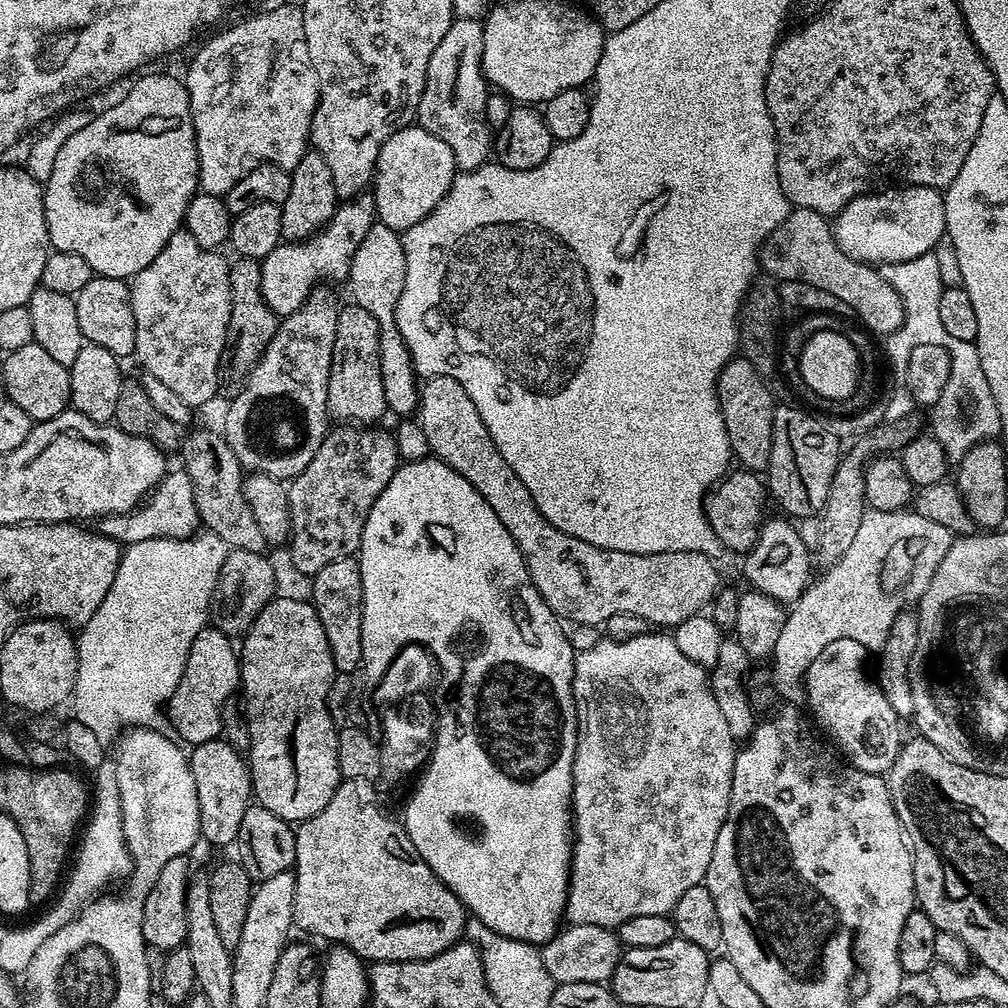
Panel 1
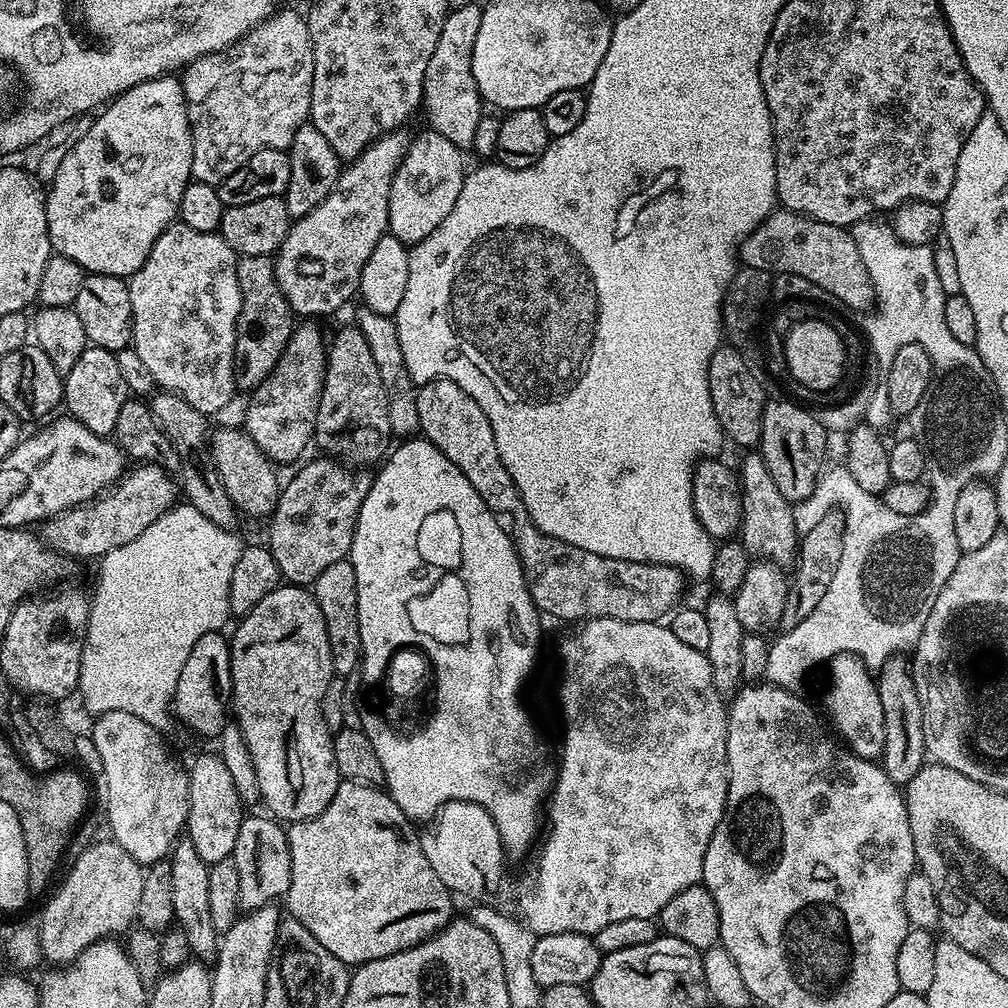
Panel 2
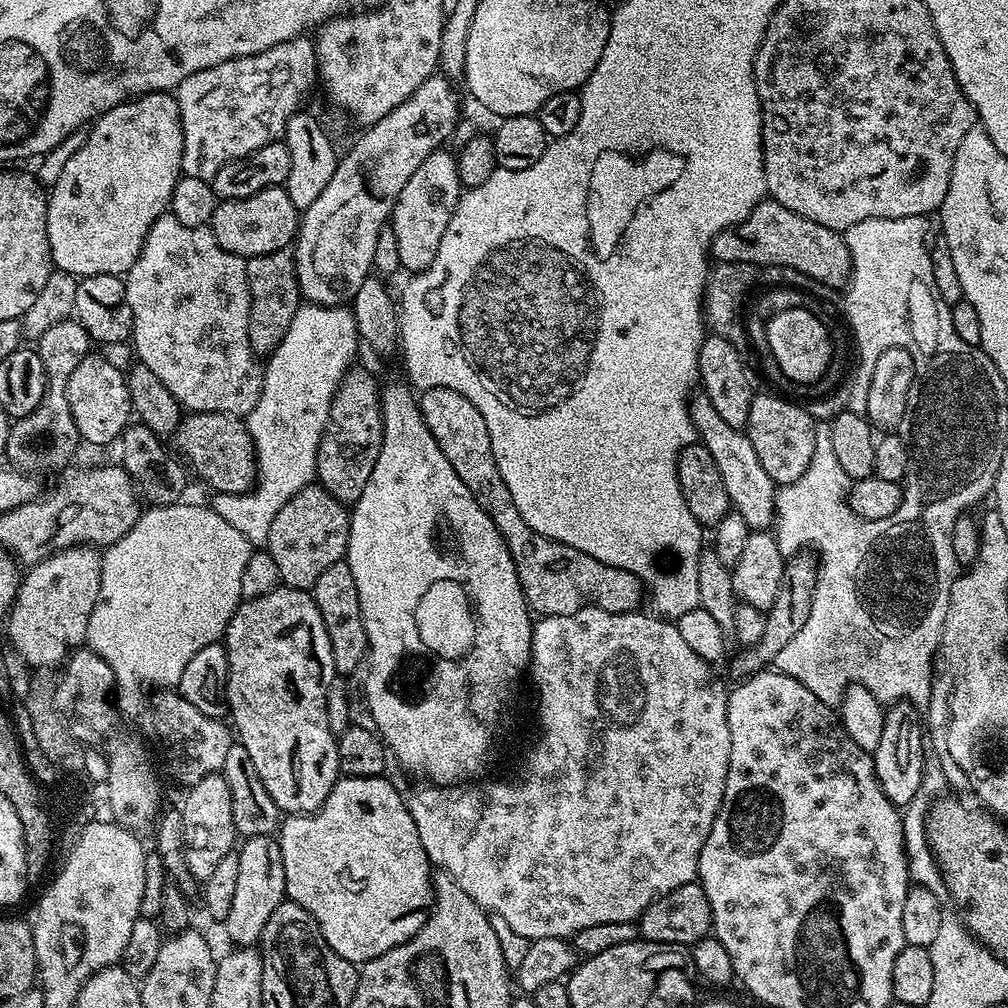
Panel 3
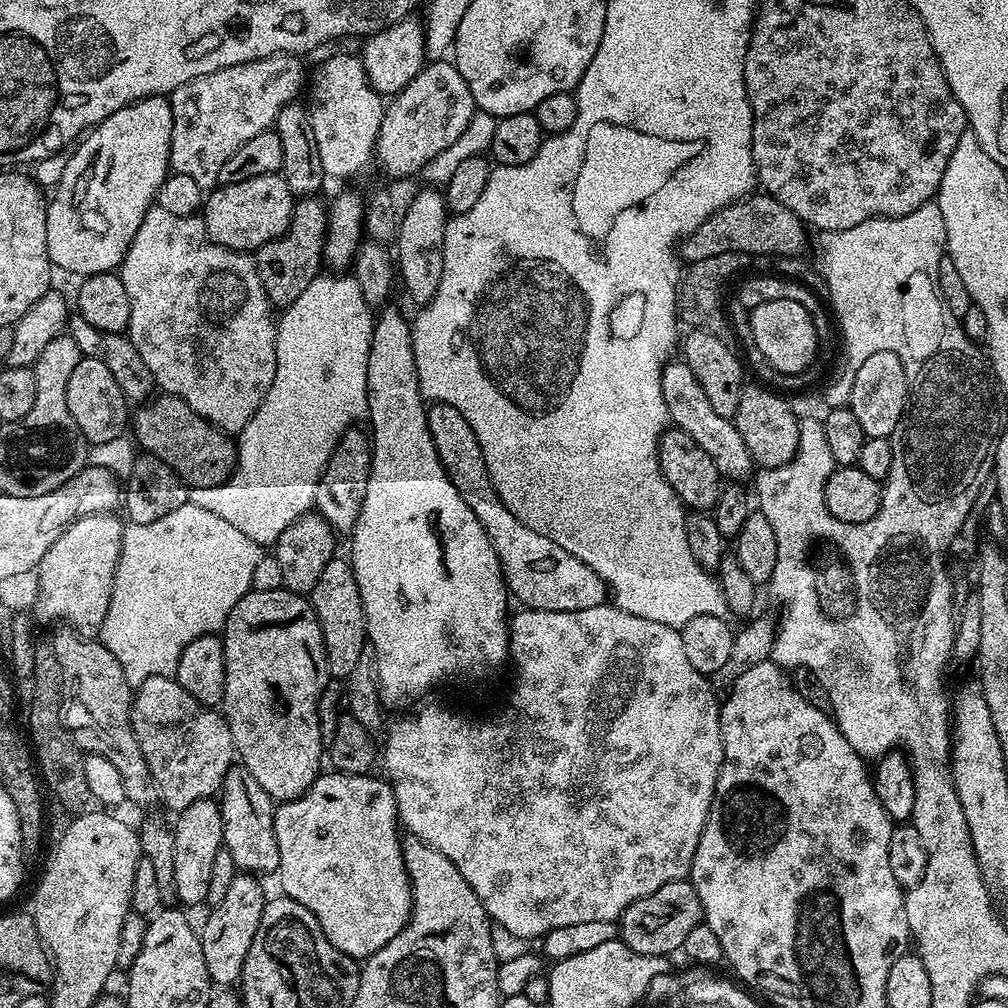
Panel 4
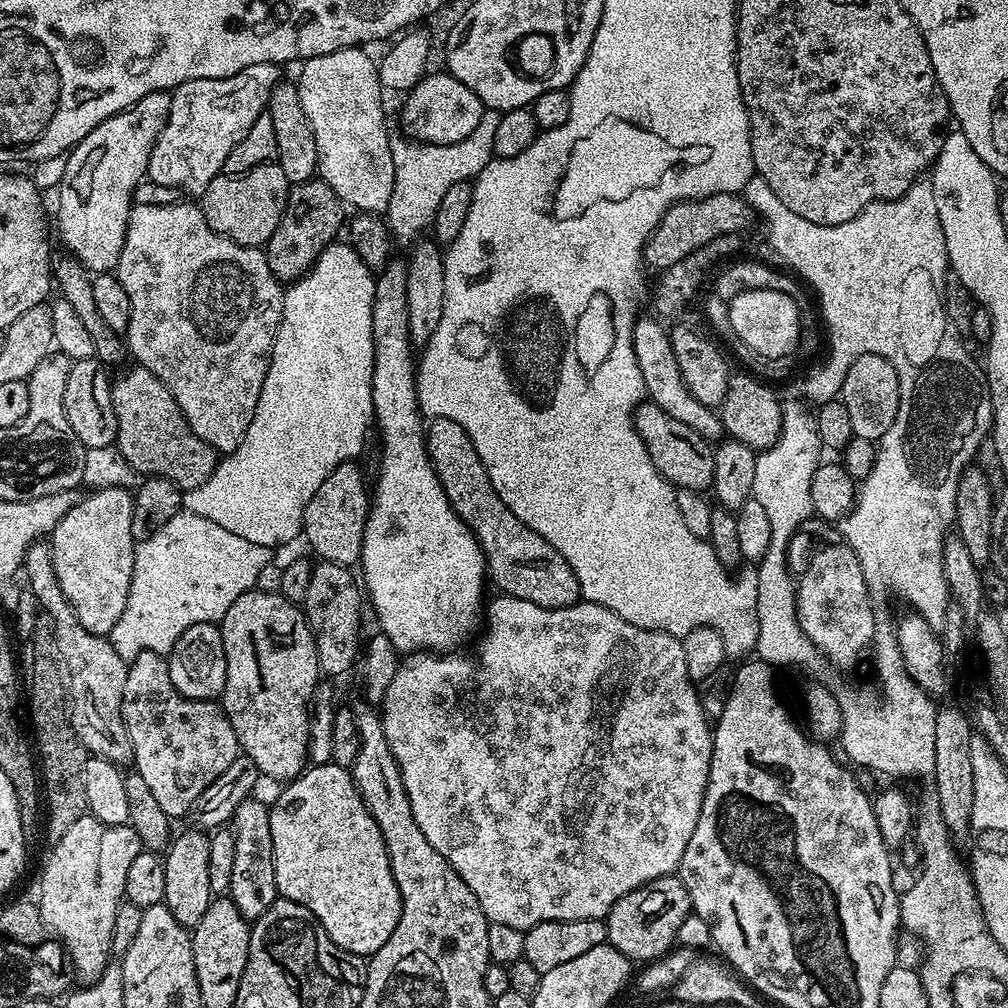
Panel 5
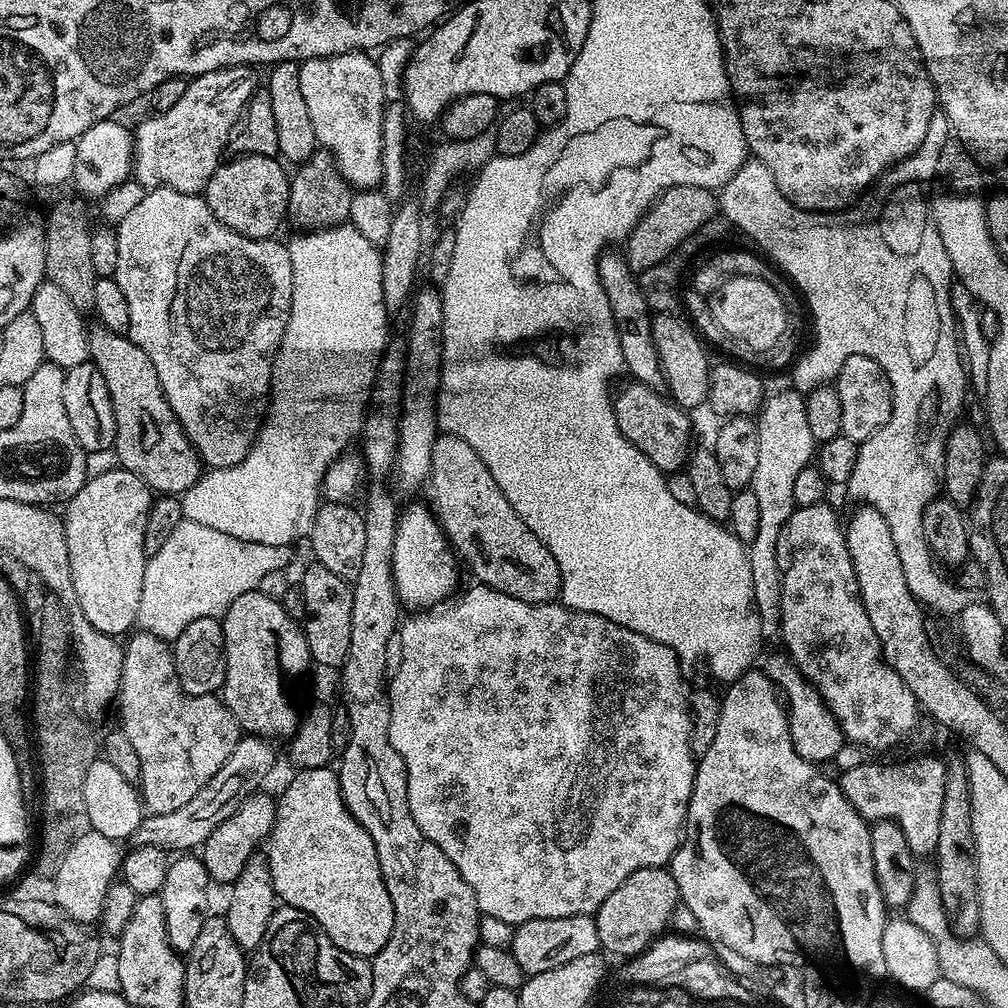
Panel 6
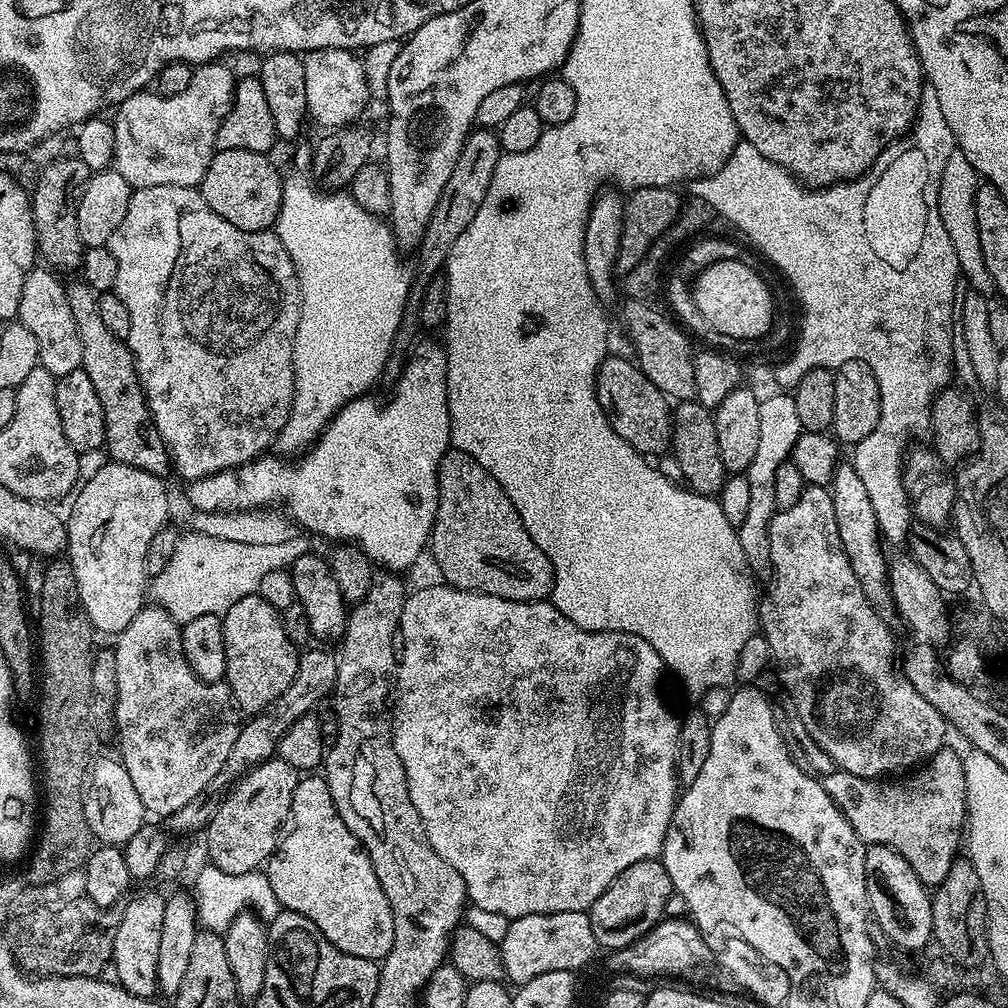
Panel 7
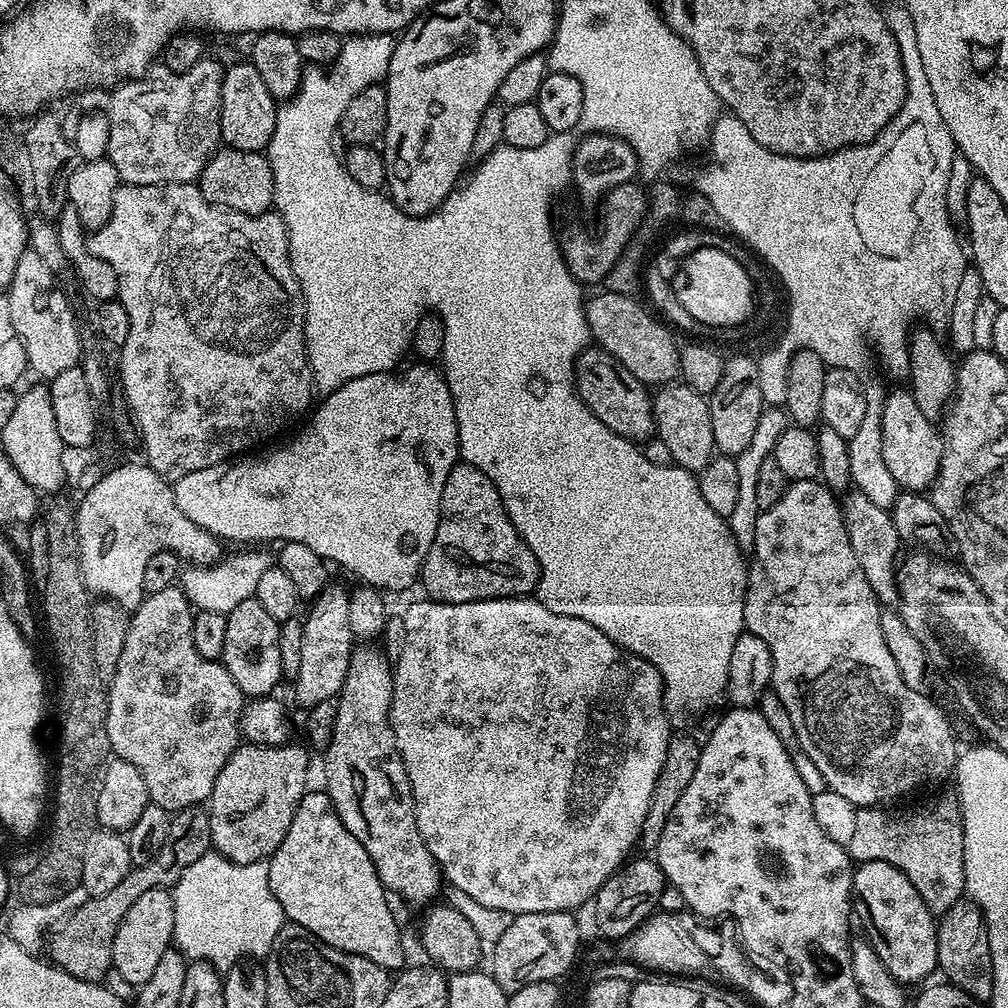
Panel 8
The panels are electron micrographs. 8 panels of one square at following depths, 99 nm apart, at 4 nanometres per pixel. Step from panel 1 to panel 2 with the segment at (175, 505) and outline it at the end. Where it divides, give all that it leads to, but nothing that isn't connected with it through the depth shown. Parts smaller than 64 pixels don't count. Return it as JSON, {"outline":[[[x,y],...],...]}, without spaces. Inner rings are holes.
{"outline":[[[141,463],[133,472],[132,469],[125,471],[108,491],[43,521],[45,545],[65,558],[81,556],[88,560],[91,556],[99,558],[110,554],[110,550],[118,550],[118,546],[126,546],[126,542],[134,542],[146,526],[158,522],[158,518],[177,503],[177,481],[168,476],[171,476],[169,469],[159,464]]]}

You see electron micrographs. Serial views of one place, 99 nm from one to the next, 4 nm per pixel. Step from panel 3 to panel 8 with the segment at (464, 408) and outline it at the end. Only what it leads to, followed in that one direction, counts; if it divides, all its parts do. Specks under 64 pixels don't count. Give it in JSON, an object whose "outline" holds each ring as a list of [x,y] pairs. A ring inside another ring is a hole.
{"outline":[[[457,462],[446,478],[440,503],[440,521],[419,579],[433,600],[447,604],[475,600],[507,600],[535,593],[540,580],[538,558],[510,522],[502,498],[474,466]]]}

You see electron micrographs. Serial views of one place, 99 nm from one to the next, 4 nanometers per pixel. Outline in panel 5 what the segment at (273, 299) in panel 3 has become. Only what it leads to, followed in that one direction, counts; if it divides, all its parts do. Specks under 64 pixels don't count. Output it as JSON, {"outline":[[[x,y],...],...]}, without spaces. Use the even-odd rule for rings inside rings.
{"outline":[[[313,178],[291,185],[282,222],[278,222],[278,230],[274,230],[266,245],[266,255],[274,275],[282,282],[295,282],[307,276],[322,250],[326,250],[328,245],[339,237],[336,236],[339,232],[341,235],[346,224],[344,211],[344,201],[338,198],[338,194],[334,194],[334,190],[330,190],[330,186],[326,186],[322,179]]]}

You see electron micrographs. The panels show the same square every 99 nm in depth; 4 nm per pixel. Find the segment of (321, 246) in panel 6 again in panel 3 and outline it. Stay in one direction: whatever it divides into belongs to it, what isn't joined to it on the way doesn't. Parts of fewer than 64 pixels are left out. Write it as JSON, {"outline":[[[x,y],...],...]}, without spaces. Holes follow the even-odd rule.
{"outline":[[[301,303],[300,309],[294,314],[294,322],[290,322],[290,330],[286,330],[286,338],[282,338],[282,342],[272,353],[267,357],[268,365],[263,365],[264,381],[262,382],[262,390],[258,402],[254,406],[254,410],[248,413],[246,423],[248,433],[252,435],[252,441],[256,447],[256,483],[250,492],[244,492],[240,496],[238,494],[226,494],[221,492],[213,495],[210,500],[210,506],[218,514],[218,518],[226,518],[226,522],[230,522],[230,526],[234,526],[234,530],[238,530],[238,534],[246,537],[253,546],[264,546],[268,543],[268,535],[270,534],[270,522],[274,522],[275,516],[278,515],[278,510],[282,510],[282,506],[286,506],[286,502],[290,502],[290,498],[294,498],[294,494],[298,494],[298,490],[302,490],[308,484],[316,480],[316,459],[318,458],[318,446],[320,439],[324,433],[324,427],[328,421],[330,414],[330,406],[334,394],[338,390],[338,386],[344,381],[344,375],[349,368],[353,367],[356,356],[356,344],[359,345],[361,339],[356,332],[356,323],[354,322],[354,314],[351,307],[337,306],[335,308],[327,308],[324,304],[309,304]]]}

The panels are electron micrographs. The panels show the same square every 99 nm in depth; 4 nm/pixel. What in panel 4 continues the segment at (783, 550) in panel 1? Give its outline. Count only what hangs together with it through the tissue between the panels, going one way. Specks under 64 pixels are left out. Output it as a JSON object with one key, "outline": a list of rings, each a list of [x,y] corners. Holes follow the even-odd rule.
{"outline":[[[672,358],[665,364],[662,370],[662,398],[666,398],[669,421],[690,434],[690,438],[694,438],[694,442],[698,442],[698,446],[702,446],[702,450],[706,450],[706,454],[714,458],[714,466],[718,466],[721,477],[732,482],[744,482],[748,475],[753,475],[754,465],[750,450],[746,450],[742,434],[738,434],[732,420],[722,418],[722,414],[717,414],[710,407],[710,401],[706,399],[698,378],[694,378],[694,370],[690,370],[690,366],[683,359]]]}

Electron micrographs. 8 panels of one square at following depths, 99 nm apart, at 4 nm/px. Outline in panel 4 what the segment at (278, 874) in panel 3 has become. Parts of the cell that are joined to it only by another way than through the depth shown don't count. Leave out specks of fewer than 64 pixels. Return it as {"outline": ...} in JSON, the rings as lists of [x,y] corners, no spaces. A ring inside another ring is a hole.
{"outline":[[[238,874],[234,882],[230,882],[222,902],[214,905],[212,913],[205,918],[204,929],[199,929],[202,958],[206,958],[206,970],[213,985],[232,986],[240,979],[250,942],[254,942],[254,934],[258,934],[258,922],[262,922],[262,910],[266,903],[264,888],[256,880],[259,879],[255,875]]]}

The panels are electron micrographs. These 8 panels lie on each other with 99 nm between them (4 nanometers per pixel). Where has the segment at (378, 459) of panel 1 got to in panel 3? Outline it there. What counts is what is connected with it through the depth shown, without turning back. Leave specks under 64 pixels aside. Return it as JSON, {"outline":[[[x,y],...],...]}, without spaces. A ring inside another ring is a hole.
{"outline":[[[319,483],[308,484],[282,510],[278,510],[274,522],[270,522],[270,534],[266,551],[278,565],[281,585],[285,588],[311,590],[318,577],[334,562],[345,559],[350,538],[349,509],[338,498],[334,498]]]}

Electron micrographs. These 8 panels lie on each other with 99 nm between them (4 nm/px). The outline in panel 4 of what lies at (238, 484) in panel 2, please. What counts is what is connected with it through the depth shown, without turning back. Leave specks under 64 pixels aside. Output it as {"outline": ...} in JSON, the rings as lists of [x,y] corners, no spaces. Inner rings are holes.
{"outline":[[[156,394],[139,405],[131,417],[130,432],[136,435],[141,453],[166,462],[192,488],[218,486],[229,480],[236,469],[236,440],[190,410],[177,396]]]}

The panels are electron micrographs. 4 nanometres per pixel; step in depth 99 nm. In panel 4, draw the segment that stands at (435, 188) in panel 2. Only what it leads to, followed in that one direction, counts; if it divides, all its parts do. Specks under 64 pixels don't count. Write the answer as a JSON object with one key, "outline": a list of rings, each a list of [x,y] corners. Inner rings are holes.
{"outline":[[[432,190],[436,192],[420,192],[417,194],[416,197],[413,198],[412,201],[408,204],[408,209],[403,209],[402,215],[400,216],[400,231],[396,234],[396,239],[394,241],[394,256],[395,259],[398,261],[398,276],[399,279],[402,281],[402,288],[404,284],[404,288],[408,291],[408,296],[410,299],[416,303],[416,306],[423,306],[428,303],[434,298],[434,294],[438,290],[438,282],[442,282],[442,258],[444,257],[444,235],[446,234],[446,226],[448,225],[450,219],[450,213],[448,207],[444,205],[444,193],[440,190]]]}

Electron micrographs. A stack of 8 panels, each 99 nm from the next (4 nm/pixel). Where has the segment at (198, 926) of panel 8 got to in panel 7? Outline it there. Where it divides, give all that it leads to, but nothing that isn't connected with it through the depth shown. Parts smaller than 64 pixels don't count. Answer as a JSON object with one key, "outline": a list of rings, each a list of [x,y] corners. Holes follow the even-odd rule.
{"outline":[[[205,866],[196,876],[194,903],[199,927],[217,934],[223,933],[234,922],[234,918],[246,911],[251,910],[264,922],[272,921],[282,911],[267,875],[260,870],[246,874],[226,874],[217,868]]]}

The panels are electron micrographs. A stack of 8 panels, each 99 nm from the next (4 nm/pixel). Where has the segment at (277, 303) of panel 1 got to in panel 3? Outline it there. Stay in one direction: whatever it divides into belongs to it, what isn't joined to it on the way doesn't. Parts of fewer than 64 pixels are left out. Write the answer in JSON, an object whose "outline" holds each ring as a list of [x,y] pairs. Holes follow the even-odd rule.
{"outline":[[[433,74],[430,78],[426,78],[426,82],[422,82],[422,86],[418,86],[418,90],[414,90],[414,94],[410,94],[410,98],[406,98],[406,102],[402,102],[402,106],[394,106],[394,110],[390,110],[390,114],[386,114],[386,118],[378,118],[378,122],[367,125],[361,131],[364,133],[349,146],[348,153],[345,156],[343,153],[337,159],[334,174],[330,177],[330,182],[326,182],[322,194],[318,194],[317,200],[310,202],[310,206],[303,209],[300,218],[300,227],[296,230],[294,255],[296,258],[296,273],[298,274],[300,294],[307,303],[324,304],[327,308],[335,308],[347,305],[354,298],[354,294],[358,294],[358,289],[362,287],[362,282],[366,282],[366,278],[373,271],[372,263],[374,262],[374,249],[378,247],[378,234],[391,221],[392,211],[398,202],[398,194],[402,194],[402,186],[406,186],[406,181],[410,178],[410,174],[414,174],[414,170],[418,170],[418,166],[422,166],[422,162],[426,162],[426,158],[430,158],[430,154],[437,151],[443,145],[440,143],[444,139],[448,140],[453,135],[456,123],[461,119],[460,100],[456,97],[456,92],[452,88],[455,88],[453,81],[449,80],[447,76]]]}

